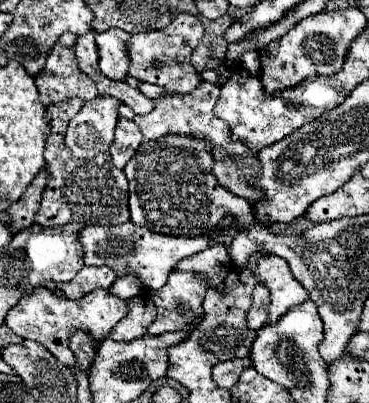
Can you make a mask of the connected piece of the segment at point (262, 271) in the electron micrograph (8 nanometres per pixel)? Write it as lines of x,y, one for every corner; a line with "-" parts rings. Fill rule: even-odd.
263,254
257,258
255,278
259,284
263,284
269,290
269,316
265,324
275,324
285,312
289,312
293,306
303,304
303,300
309,300
307,290
291,276
291,270
287,262
273,254

